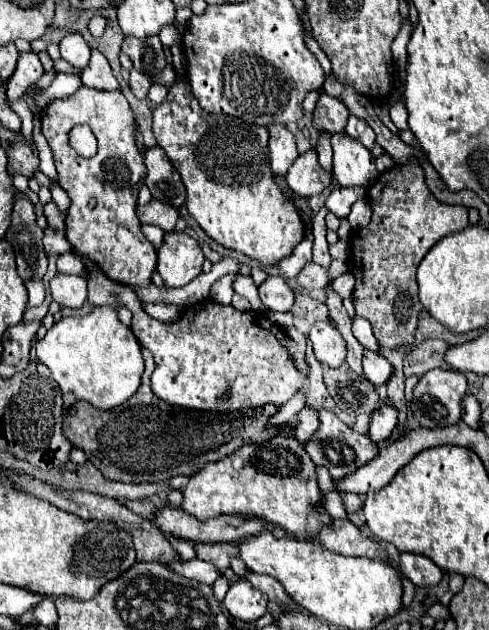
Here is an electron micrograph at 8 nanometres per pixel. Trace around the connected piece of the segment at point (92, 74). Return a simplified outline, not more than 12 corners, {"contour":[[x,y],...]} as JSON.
{"contour":[[99,51],[83,69],[85,87],[119,89],[107,59]]}

